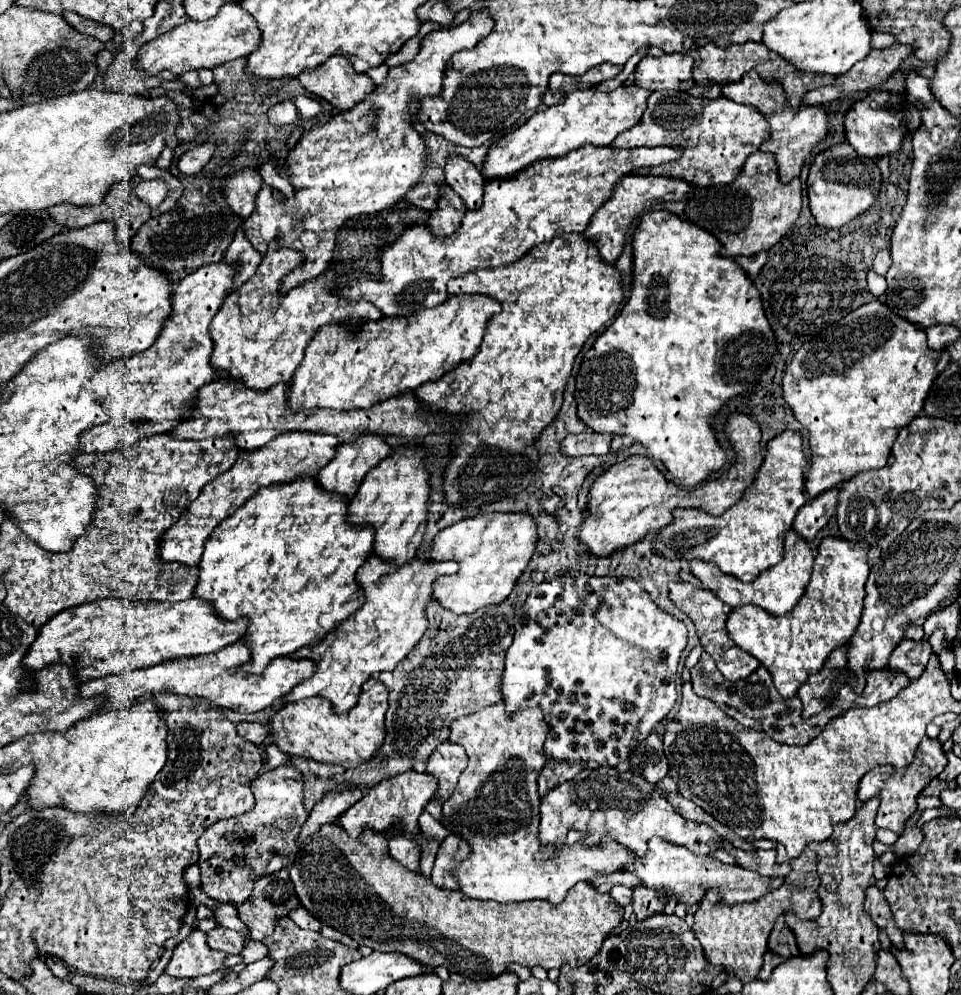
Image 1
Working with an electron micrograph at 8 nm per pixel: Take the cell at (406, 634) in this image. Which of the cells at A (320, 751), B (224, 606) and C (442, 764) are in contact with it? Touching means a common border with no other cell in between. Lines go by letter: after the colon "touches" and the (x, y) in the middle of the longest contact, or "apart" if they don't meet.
A: touches (330, 700)
B: touches (348, 616)
C: apart

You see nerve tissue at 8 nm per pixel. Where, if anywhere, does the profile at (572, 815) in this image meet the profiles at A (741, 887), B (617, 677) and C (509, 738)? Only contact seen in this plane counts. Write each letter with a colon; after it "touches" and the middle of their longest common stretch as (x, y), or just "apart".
A: touches (673, 844)
B: touches (607, 765)
C: touches (552, 845)

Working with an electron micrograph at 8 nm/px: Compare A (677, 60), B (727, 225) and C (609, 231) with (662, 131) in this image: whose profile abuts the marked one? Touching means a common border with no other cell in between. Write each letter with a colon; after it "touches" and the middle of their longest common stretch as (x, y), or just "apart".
A: touches (669, 90)
B: touches (732, 180)
C: touches (667, 176)

